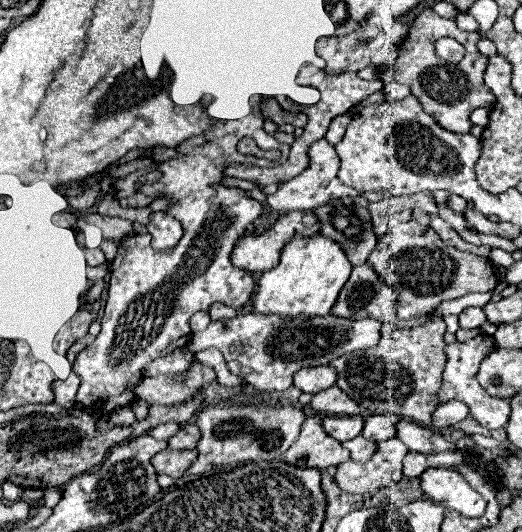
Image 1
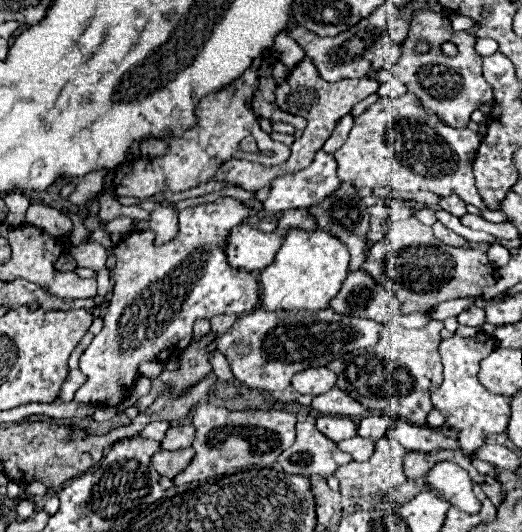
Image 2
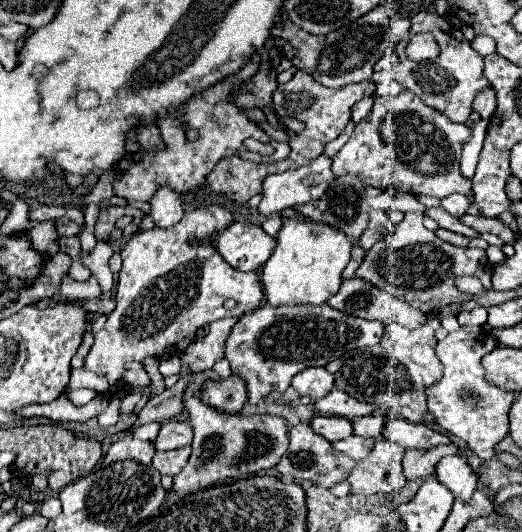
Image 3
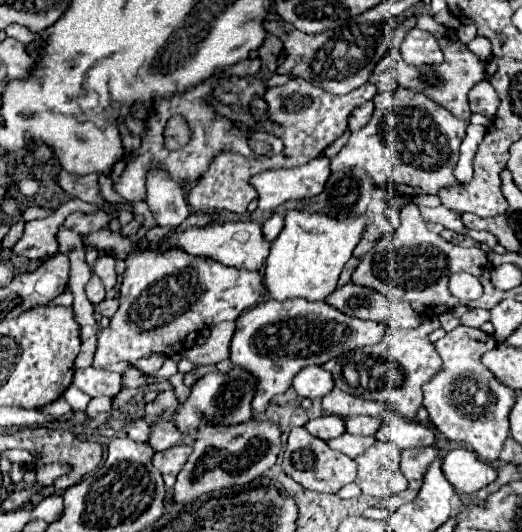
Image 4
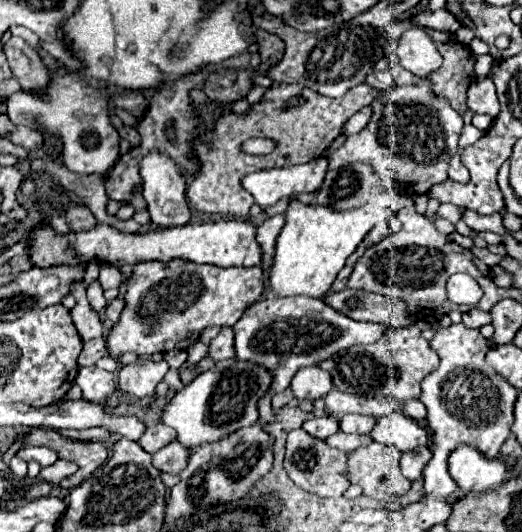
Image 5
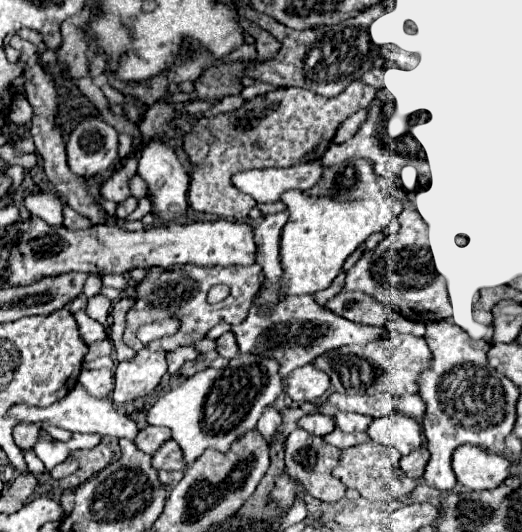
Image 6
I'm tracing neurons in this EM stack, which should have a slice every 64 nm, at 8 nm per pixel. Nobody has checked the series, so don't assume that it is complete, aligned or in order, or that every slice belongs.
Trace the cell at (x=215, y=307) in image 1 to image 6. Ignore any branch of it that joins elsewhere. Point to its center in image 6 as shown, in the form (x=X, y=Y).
(x=227, y=347)

